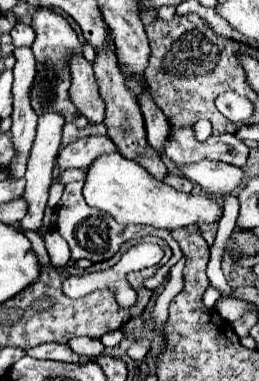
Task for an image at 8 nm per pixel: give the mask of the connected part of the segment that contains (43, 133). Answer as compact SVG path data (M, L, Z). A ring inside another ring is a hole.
M49 112L49 114L41 114L39 122L37 122L37 134L35 134L35 142L33 142L33 150L27 162L27 172L25 172L25 188L23 188L23 200L29 204L29 210L25 214L25 218L21 220L21 228L23 230L37 230L41 226L43 220L43 210L47 206L47 194L49 194L49 186L53 184L53 168L55 168L55 160L61 148L61 136L63 136L63 124L65 118L57 112Z

